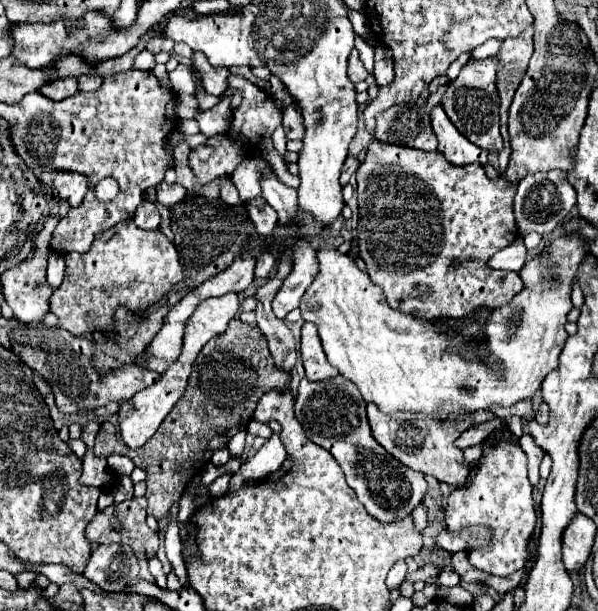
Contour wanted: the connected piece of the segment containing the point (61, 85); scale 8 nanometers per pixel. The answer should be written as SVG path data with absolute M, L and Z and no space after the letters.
M66 77L66 79L58 79L54 83L48 83L40 89L42 95L48 95L50 99L66 99L78 93L78 79L76 77Z

